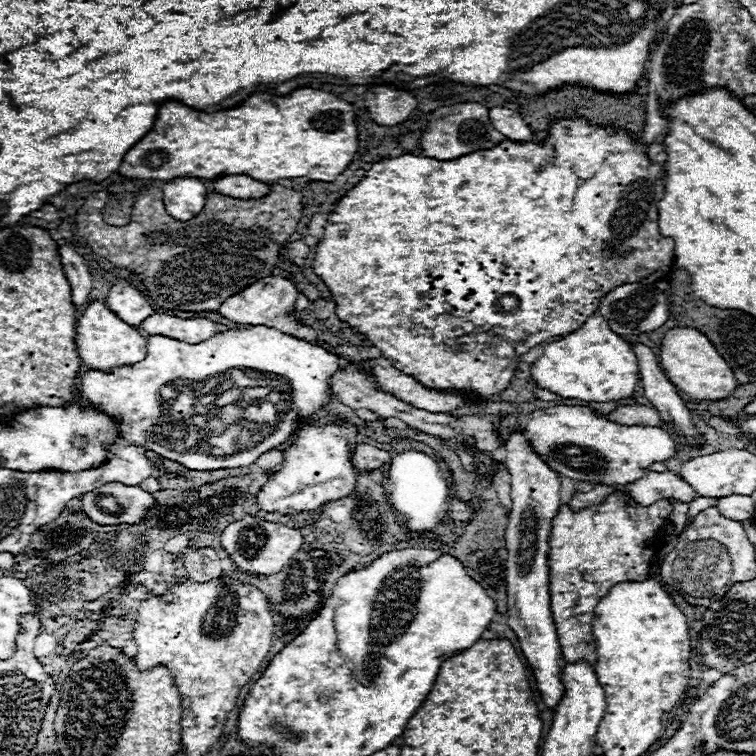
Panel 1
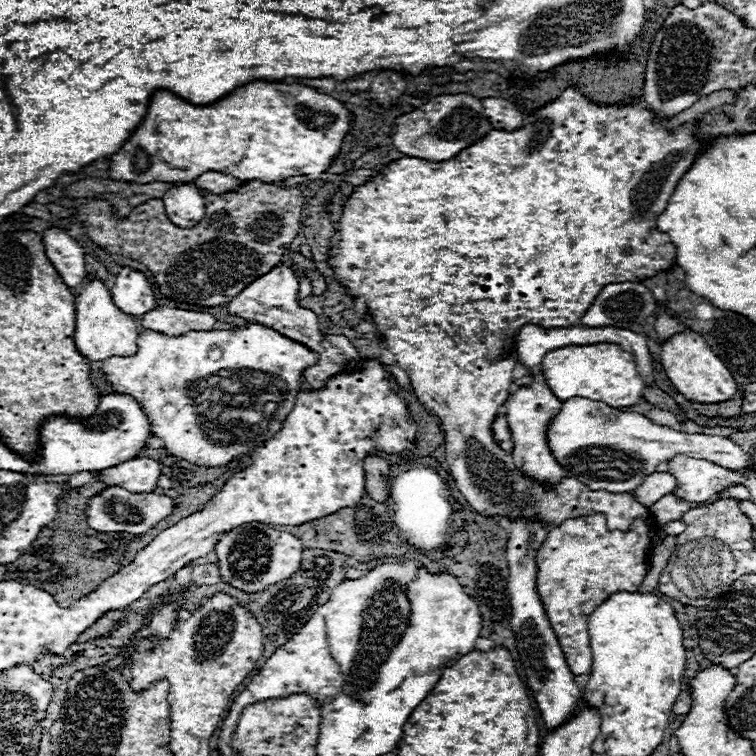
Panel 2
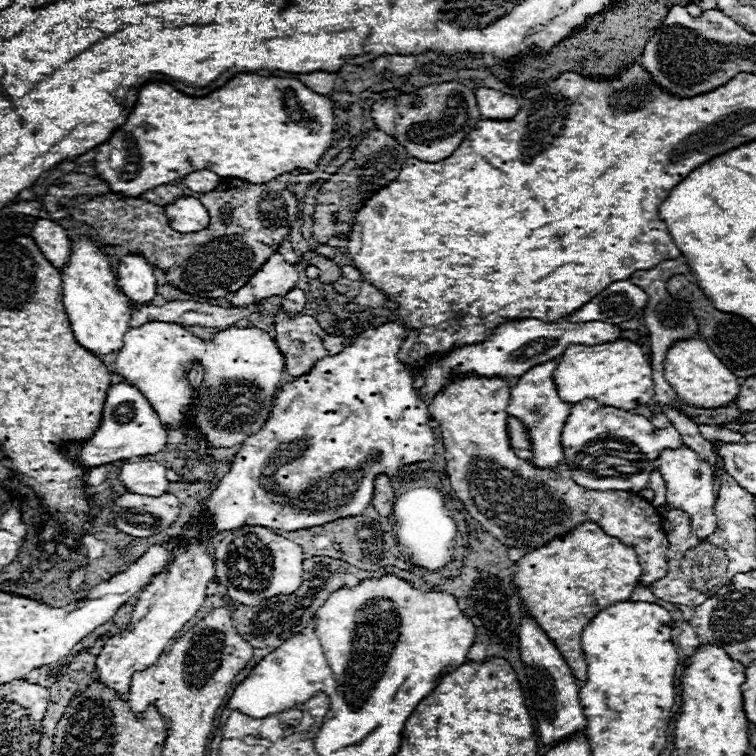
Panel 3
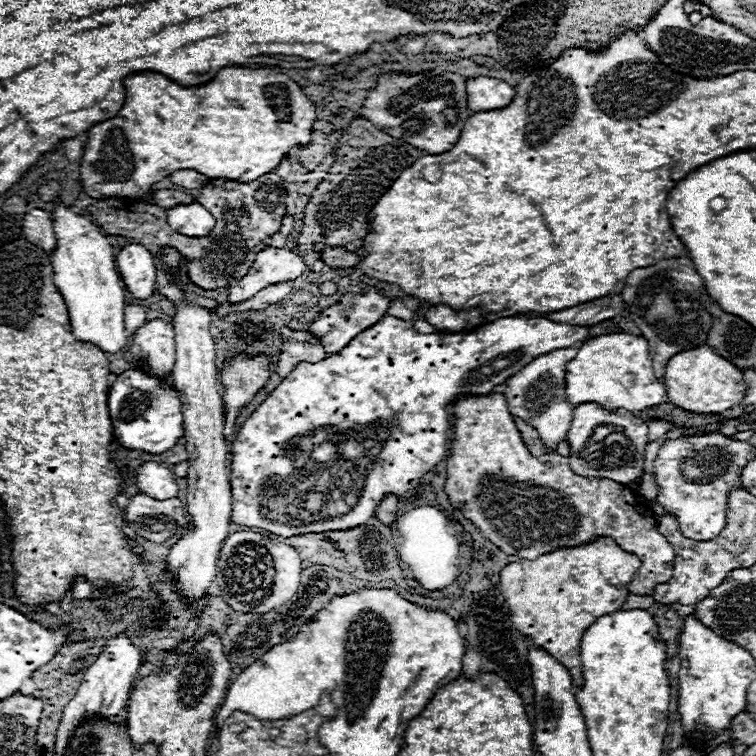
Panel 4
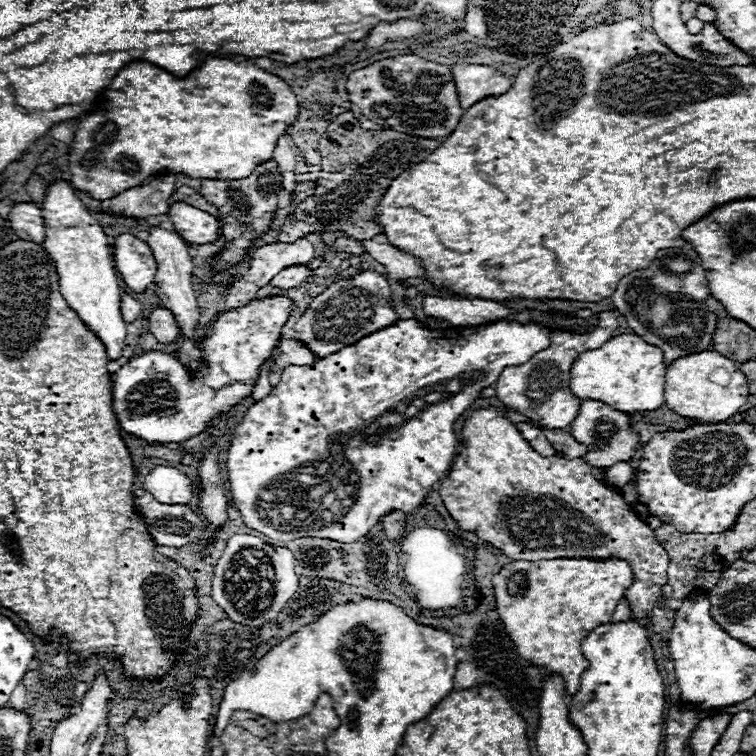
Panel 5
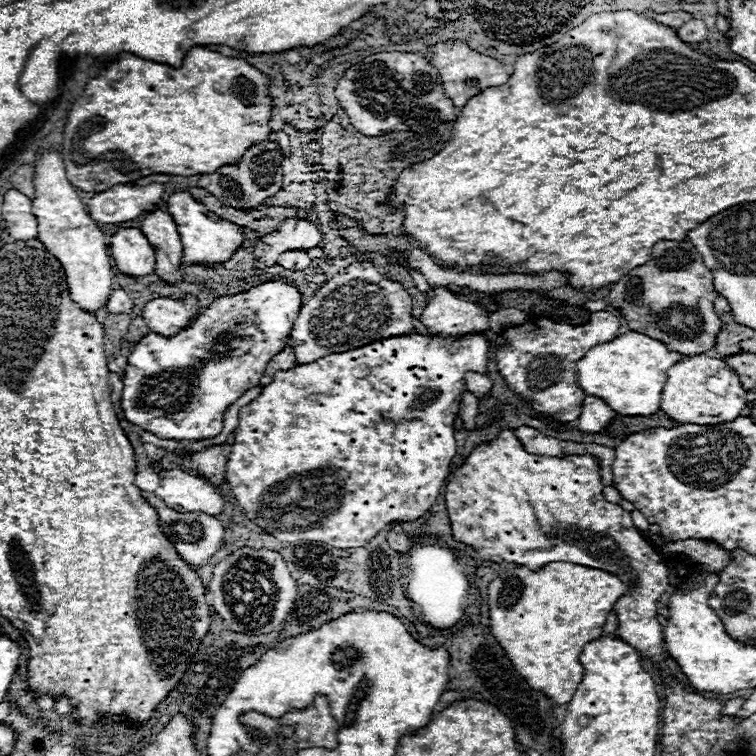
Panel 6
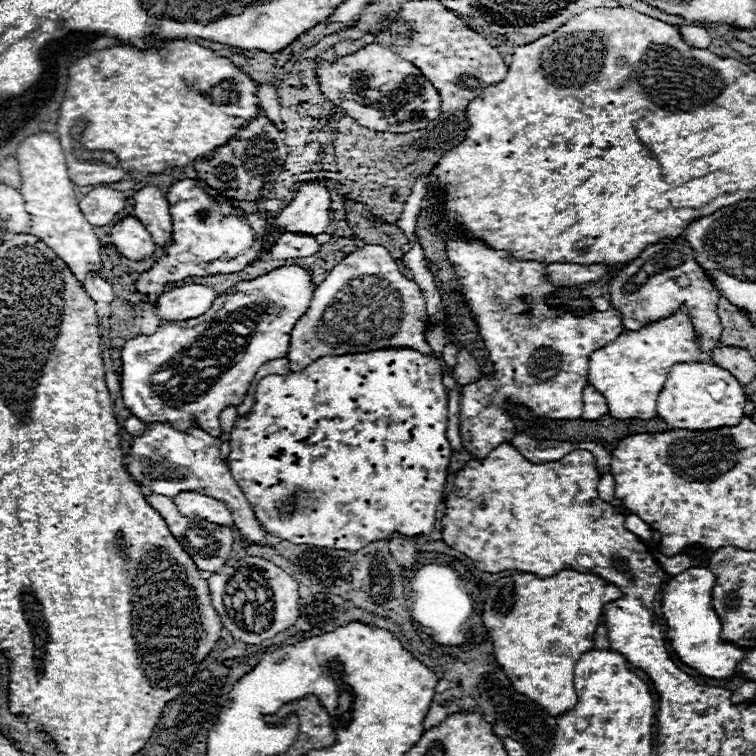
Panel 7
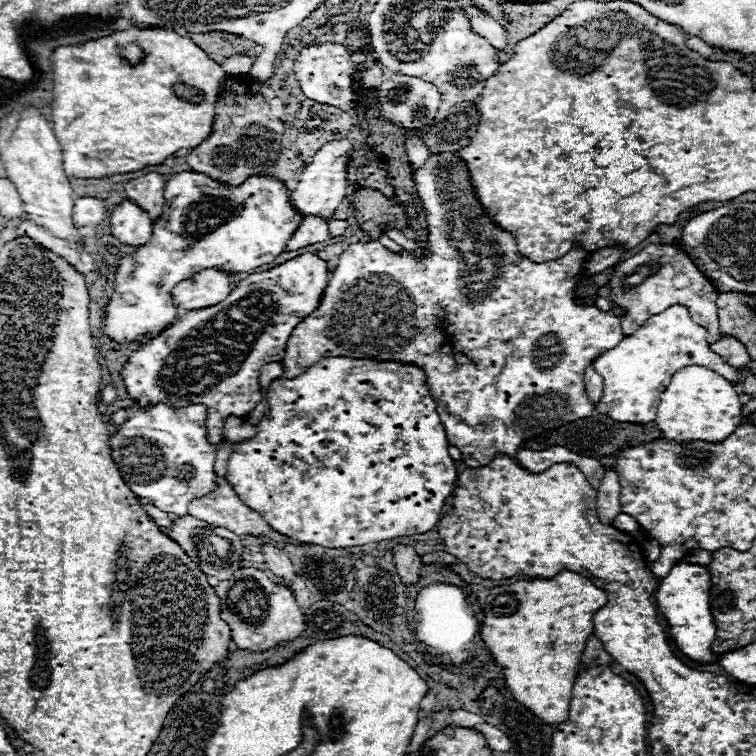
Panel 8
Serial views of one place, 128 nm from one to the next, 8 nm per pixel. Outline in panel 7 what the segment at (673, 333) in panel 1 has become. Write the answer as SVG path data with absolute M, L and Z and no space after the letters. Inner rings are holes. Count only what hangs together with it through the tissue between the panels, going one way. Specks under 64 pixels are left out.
M684 362L670 370L670 376L658 396L658 416L670 430L714 430L722 426L736 426L740 422L742 408L746 404L744 388L738 380L716 364Z

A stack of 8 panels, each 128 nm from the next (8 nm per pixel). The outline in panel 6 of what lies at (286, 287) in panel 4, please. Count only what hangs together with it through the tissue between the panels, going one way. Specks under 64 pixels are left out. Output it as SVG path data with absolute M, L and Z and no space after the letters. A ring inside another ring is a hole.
M286 250L284 254L280 254L278 264L288 268L288 270L304 270L310 264L310 256L306 250Z

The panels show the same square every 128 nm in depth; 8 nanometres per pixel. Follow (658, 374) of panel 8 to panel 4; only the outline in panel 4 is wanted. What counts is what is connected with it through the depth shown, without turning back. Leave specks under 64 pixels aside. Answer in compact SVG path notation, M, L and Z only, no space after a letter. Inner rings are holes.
M604 334L590 338L576 358L566 366L566 398L572 404L596 402L608 410L626 408L630 412L664 404L666 388L654 376L648 342L632 334Z

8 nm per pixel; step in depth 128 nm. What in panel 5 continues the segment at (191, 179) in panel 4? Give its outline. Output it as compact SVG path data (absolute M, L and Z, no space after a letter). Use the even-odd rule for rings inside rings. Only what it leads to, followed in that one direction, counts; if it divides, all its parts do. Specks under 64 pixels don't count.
M168 174L144 186L134 186L122 194L102 200L100 212L126 218L148 218L168 212L168 198L176 190L176 176Z

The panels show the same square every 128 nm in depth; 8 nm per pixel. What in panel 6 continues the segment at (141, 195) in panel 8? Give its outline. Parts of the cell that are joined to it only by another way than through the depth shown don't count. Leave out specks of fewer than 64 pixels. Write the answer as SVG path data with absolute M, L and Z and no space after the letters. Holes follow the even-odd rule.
M156 208L144 214L140 230L146 234L156 252L156 274L168 284L180 282L178 268L182 266L182 242L172 216L166 210Z

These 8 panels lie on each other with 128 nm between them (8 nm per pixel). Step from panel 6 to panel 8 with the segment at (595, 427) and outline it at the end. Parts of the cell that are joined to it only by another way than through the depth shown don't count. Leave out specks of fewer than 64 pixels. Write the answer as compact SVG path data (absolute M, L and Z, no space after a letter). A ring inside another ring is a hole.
M590 364L588 370L586 370L586 390L590 394L590 398L594 402L600 402L600 396L602 396L602 376L594 370L594 366Z

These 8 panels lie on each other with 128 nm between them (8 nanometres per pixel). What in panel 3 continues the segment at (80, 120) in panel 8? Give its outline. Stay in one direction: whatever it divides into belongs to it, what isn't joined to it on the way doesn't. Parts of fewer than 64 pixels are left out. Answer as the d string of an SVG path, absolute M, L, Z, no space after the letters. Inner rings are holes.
M240 72L232 78L232 82L202 98L186 96L164 82L150 82L138 90L136 102L138 104L132 108L126 122L96 148L94 156L98 178L104 178L112 192L120 192L124 196L140 196L144 190L152 190L152 186L168 184L196 170L212 170L222 178L240 178L252 184L268 182L284 172L292 172L294 168L314 170L334 136L332 102L326 96L312 92L296 78ZM114 148L122 154L120 166L110 164Z

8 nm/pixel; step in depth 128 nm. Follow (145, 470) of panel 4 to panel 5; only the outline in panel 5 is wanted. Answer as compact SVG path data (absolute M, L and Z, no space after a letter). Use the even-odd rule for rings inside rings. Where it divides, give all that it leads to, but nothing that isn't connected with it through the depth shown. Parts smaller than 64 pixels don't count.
M156 466L142 488L164 504L188 504L194 496L192 480L172 466Z

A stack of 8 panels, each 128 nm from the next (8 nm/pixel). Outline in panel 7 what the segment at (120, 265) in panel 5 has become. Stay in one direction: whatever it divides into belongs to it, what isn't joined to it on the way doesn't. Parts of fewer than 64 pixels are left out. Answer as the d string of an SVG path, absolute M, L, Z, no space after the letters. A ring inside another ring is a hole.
M126 216L118 224L114 224L110 236L116 250L130 260L150 258L158 252L158 246L154 244L150 232L134 216Z

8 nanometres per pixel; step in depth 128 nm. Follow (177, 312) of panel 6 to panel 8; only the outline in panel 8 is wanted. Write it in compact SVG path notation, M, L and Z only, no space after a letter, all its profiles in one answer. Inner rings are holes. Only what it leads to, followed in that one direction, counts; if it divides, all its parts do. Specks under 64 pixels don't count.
M208 268L174 286L172 298L182 310L198 310L222 302L228 292L232 292L230 286L232 284L228 272Z

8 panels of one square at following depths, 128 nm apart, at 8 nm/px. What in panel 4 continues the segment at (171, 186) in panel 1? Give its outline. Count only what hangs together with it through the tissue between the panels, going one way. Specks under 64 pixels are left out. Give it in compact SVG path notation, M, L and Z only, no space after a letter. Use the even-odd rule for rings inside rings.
M198 202L194 204L178 204L168 210L168 224L178 234L200 238L214 228L214 216Z

